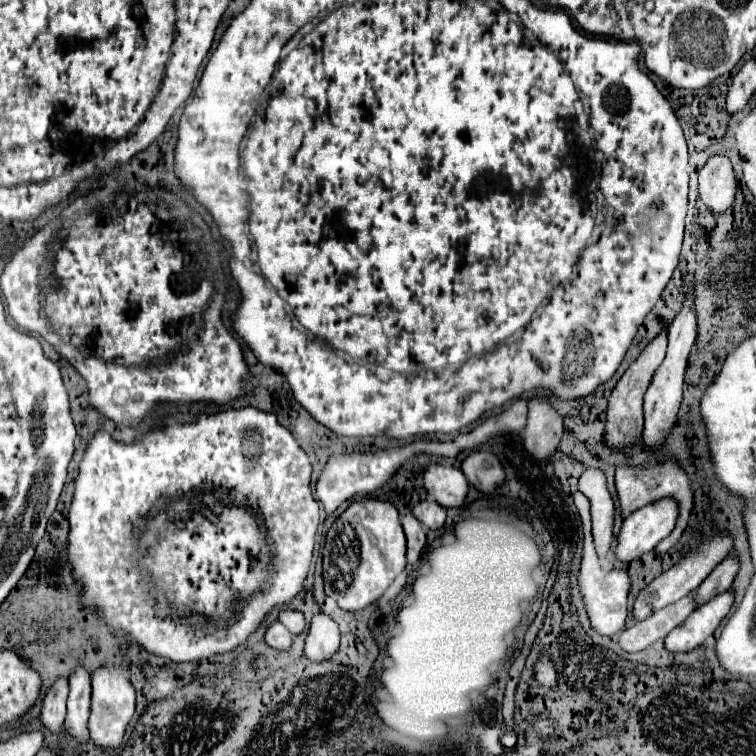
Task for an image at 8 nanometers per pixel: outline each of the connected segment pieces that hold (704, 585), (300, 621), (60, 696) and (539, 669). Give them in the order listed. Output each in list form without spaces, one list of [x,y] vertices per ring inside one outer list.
[[[729,554],[725,560],[721,560],[721,564],[717,564],[717,568],[713,568],[713,572],[697,588],[697,604],[711,600],[717,592],[727,590],[733,584],[737,572],[739,572],[739,560],[737,556]]]
[[[279,610],[279,620],[283,622],[288,630],[291,630],[293,634],[299,634],[301,630],[304,630],[306,621],[304,615],[301,612],[295,610]]]
[[[57,678],[55,684],[47,690],[41,708],[41,720],[49,732],[57,732],[65,720],[65,700],[69,694],[67,678]]]
[[[541,654],[539,656],[539,662],[535,664],[535,672],[537,672],[537,680],[543,684],[543,686],[549,686],[549,688],[555,688],[557,686],[557,670],[553,666],[553,662],[549,660],[547,654]]]

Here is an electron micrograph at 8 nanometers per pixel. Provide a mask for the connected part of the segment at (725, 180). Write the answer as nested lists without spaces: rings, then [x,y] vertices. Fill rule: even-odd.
[[[713,156],[699,172],[699,198],[715,214],[731,208],[737,192],[737,180],[729,158]]]

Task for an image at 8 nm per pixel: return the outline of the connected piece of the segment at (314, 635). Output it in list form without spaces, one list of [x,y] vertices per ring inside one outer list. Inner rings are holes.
[[[319,612],[311,618],[309,624],[309,634],[305,638],[305,654],[311,660],[329,660],[329,656],[333,656],[333,652],[337,652],[339,648],[339,628],[337,622],[325,614]]]

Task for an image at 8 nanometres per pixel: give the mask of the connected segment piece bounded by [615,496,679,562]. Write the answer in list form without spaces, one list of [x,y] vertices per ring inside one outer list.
[[[671,496],[659,498],[643,508],[631,512],[621,528],[617,558],[631,562],[645,552],[651,552],[665,536],[671,534],[677,522],[679,504]]]

